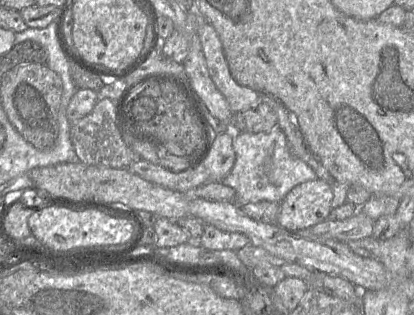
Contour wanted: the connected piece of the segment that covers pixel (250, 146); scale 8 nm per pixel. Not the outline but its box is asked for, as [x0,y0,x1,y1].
[221,128,317,203]

